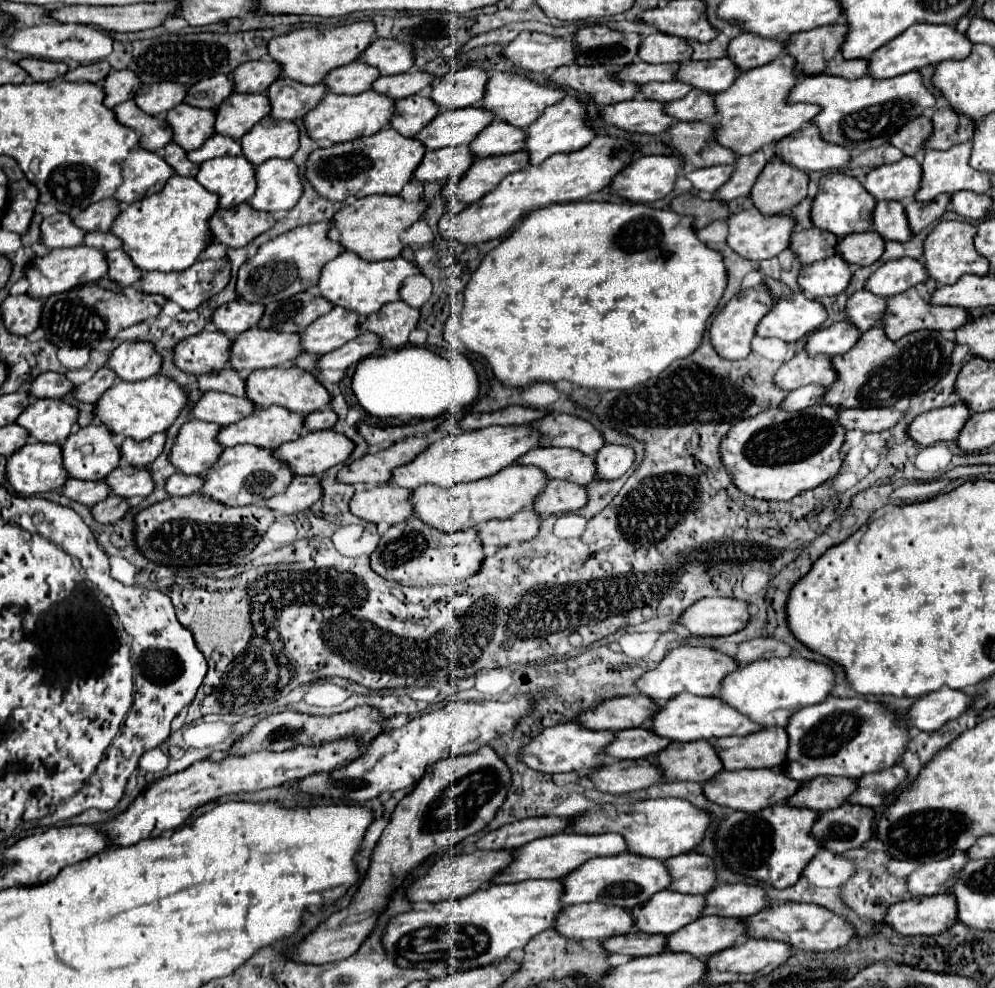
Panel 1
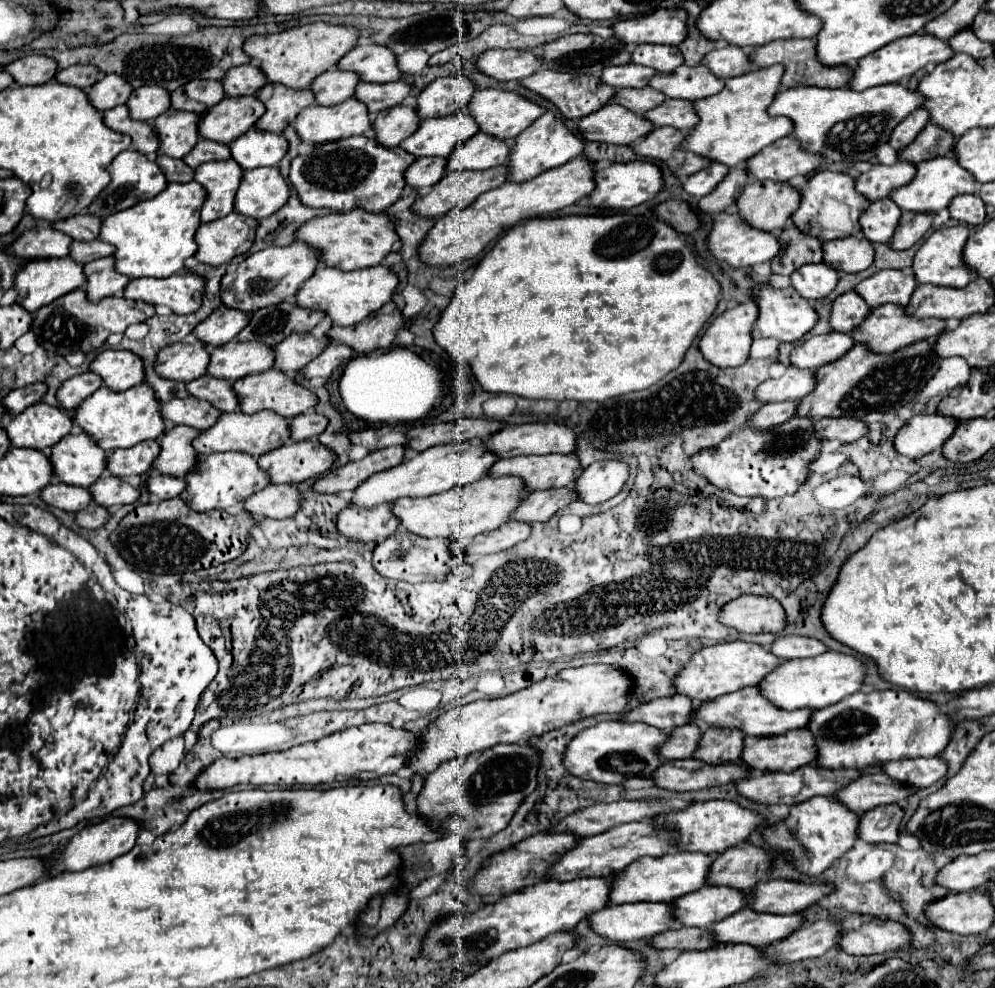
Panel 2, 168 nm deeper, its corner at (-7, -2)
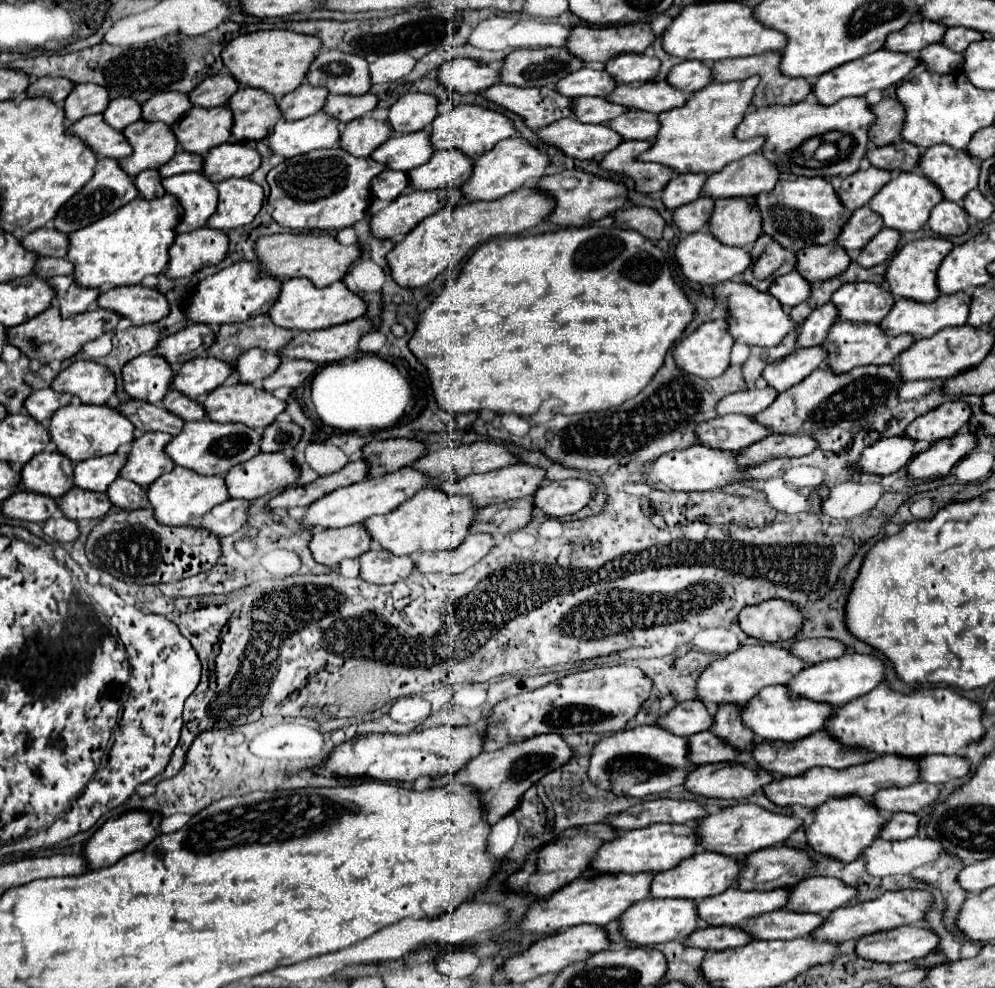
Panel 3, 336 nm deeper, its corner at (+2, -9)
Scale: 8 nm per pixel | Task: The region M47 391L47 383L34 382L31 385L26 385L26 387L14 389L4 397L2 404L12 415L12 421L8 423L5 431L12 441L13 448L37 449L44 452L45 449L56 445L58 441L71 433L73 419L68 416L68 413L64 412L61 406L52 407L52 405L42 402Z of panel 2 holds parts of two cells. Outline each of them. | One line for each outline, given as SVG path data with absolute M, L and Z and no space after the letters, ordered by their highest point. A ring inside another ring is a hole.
M34 382L31 385L26 385L26 387L12 390L9 395L4 397L2 404L6 406L6 410L8 410L12 416L18 415L18 413L22 413L24 409L30 407L30 405L42 402L42 398L46 395L47 391L47 383Z
M39 402L30 405L22 413L13 415L5 428L12 447L37 449L44 452L71 433L73 419L61 406L52 407Z

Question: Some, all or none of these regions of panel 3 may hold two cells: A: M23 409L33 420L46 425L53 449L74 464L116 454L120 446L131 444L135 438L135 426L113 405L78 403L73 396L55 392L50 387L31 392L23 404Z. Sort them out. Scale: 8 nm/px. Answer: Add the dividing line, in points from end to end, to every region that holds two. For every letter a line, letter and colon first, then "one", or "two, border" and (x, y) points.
A: two, border (74, 402), (69, 402), (60, 407), (47, 420), (46, 425)

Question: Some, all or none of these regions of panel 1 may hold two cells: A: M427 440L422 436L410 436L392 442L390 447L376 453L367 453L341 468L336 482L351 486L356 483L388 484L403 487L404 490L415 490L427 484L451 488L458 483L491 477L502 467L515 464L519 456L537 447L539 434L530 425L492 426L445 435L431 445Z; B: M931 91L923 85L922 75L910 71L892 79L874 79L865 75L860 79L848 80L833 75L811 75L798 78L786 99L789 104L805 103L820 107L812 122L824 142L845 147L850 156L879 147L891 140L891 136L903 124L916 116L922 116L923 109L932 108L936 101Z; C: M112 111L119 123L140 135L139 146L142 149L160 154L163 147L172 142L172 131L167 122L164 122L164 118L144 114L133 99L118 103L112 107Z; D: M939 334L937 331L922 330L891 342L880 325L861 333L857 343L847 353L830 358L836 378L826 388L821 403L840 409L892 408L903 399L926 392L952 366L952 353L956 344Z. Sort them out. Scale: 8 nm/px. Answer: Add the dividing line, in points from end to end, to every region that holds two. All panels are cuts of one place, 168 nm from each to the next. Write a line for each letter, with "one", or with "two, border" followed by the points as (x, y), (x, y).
A: two, border (427, 443), (423, 450), (408, 462), (397, 466), (390, 473), (387, 479), (388, 483)
B: one
C: one
D: one

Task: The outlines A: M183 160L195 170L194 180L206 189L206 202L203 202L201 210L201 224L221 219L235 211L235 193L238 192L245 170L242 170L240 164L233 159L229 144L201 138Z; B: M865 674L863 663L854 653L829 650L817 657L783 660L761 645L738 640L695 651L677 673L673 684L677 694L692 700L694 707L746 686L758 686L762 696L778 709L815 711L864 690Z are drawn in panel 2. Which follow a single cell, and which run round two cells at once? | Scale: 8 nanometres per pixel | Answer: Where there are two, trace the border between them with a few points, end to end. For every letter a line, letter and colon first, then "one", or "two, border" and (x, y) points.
A: two, border (232, 157), (208, 161), (199, 164), (194, 169)
B: two, border (783, 661), (770, 670), (757, 685)

